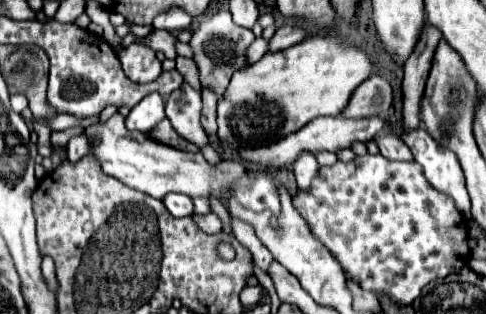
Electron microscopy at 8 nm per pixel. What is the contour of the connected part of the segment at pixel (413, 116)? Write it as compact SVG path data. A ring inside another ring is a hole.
M425 24L415 52L411 54L411 58L403 66L403 70L405 70L405 78L403 78L403 132L411 132L421 126L419 104L423 98L431 58L433 58L435 46L439 44L441 38L443 38L443 34L435 26Z

